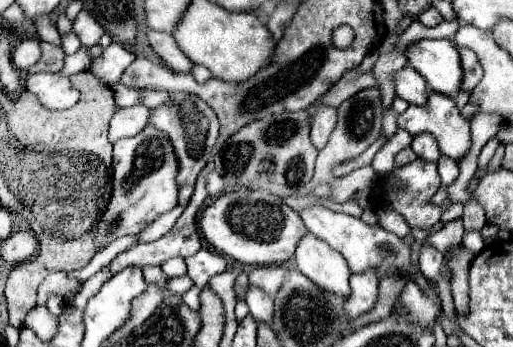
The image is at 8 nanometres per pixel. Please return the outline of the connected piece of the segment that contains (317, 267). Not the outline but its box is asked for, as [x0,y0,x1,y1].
[294,233,350,297]

